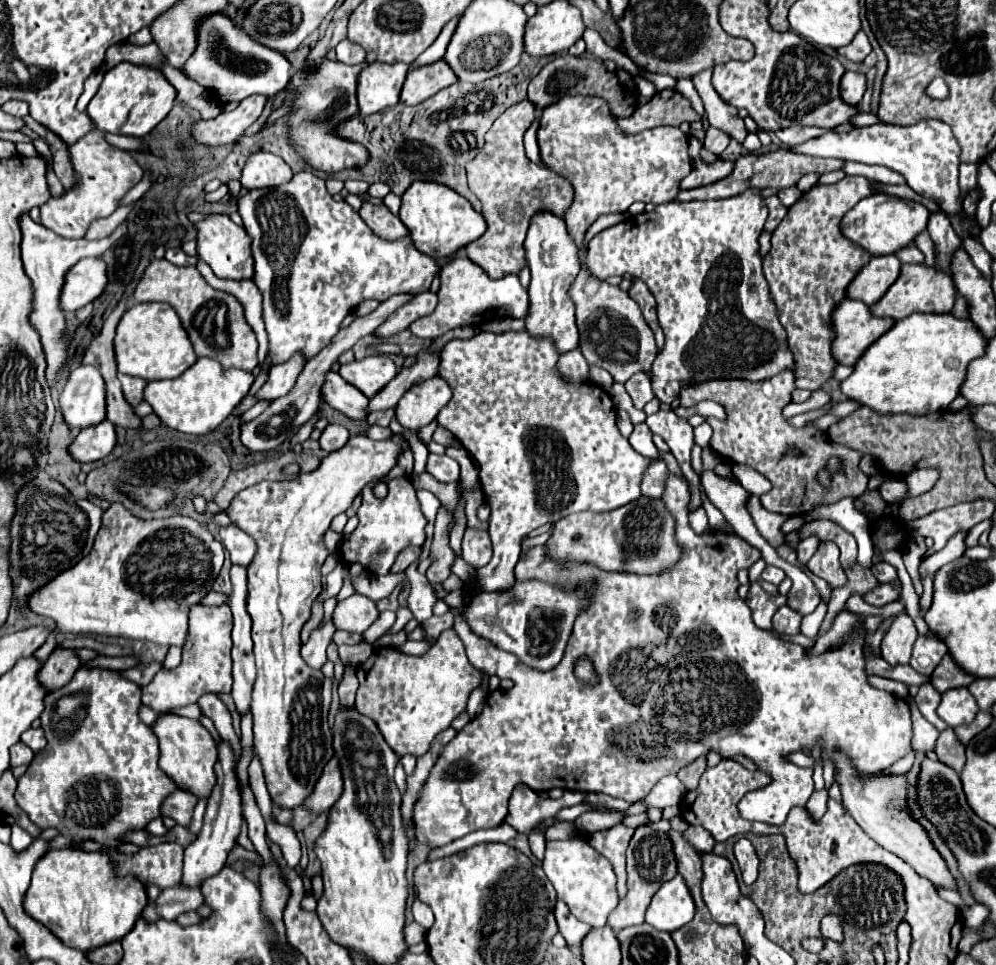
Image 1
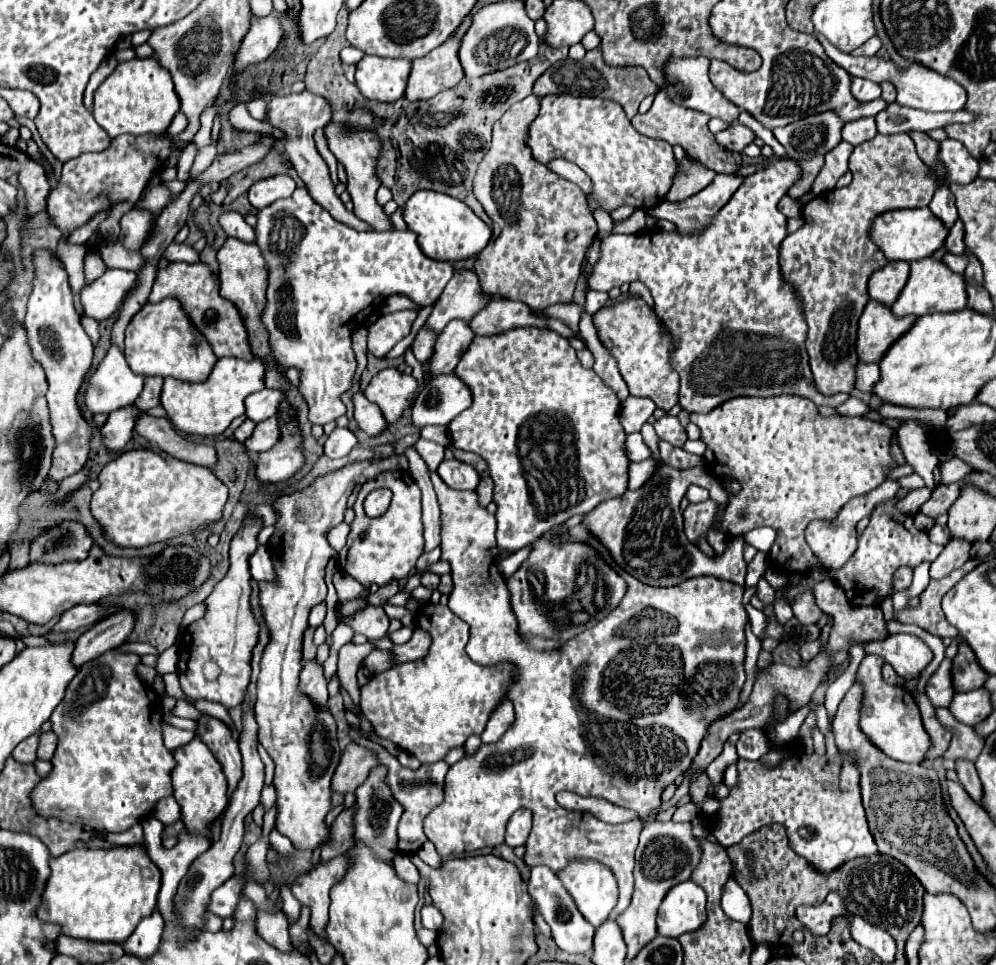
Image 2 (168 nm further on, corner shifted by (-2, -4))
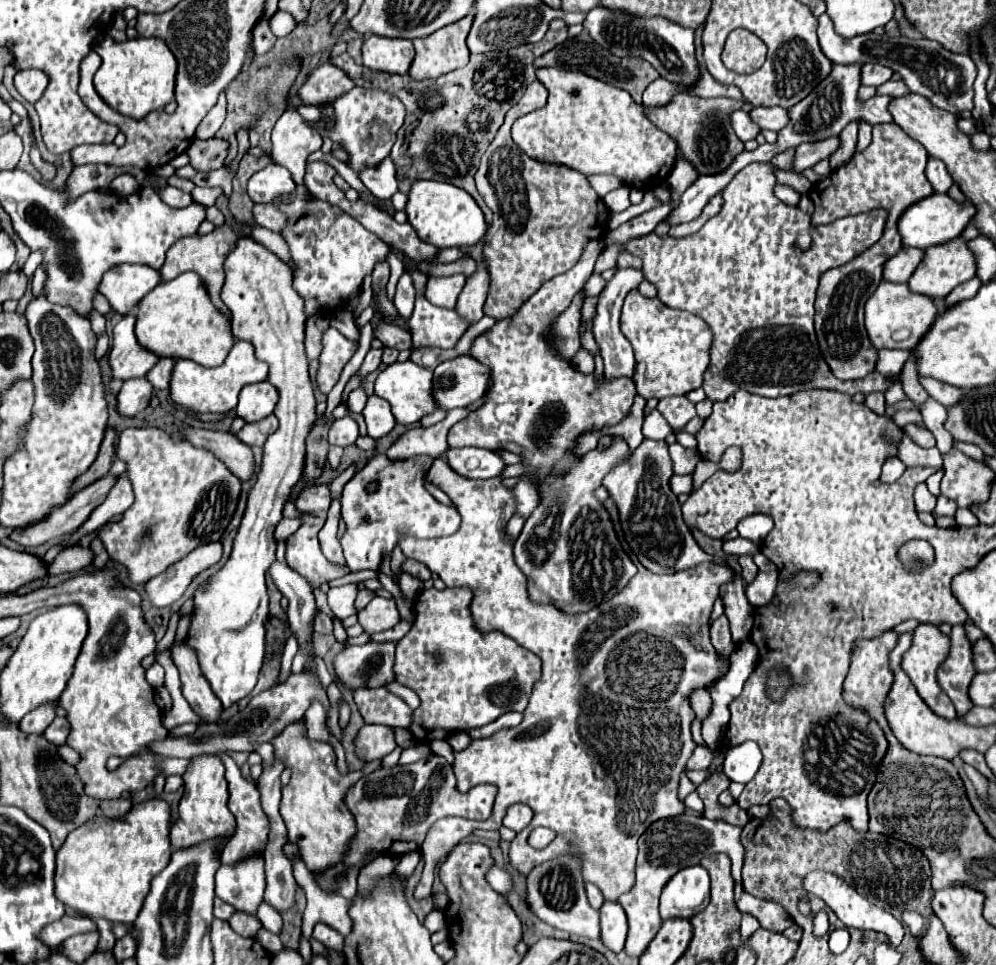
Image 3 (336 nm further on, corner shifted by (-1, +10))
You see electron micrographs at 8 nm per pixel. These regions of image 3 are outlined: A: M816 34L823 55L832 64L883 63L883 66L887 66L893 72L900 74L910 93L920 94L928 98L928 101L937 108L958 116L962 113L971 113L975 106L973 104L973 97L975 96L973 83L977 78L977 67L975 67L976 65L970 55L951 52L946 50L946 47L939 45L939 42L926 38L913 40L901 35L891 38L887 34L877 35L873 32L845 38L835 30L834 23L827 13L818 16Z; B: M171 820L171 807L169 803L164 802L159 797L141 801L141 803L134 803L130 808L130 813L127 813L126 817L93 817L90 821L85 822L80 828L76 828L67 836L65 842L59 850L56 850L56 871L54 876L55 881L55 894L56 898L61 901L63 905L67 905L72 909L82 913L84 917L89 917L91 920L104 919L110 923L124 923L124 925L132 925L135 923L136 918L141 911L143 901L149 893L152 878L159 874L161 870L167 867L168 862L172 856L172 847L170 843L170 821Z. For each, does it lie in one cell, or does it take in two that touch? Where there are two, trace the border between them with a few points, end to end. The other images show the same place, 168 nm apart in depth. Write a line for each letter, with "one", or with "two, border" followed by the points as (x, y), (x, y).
A: one
B: one

